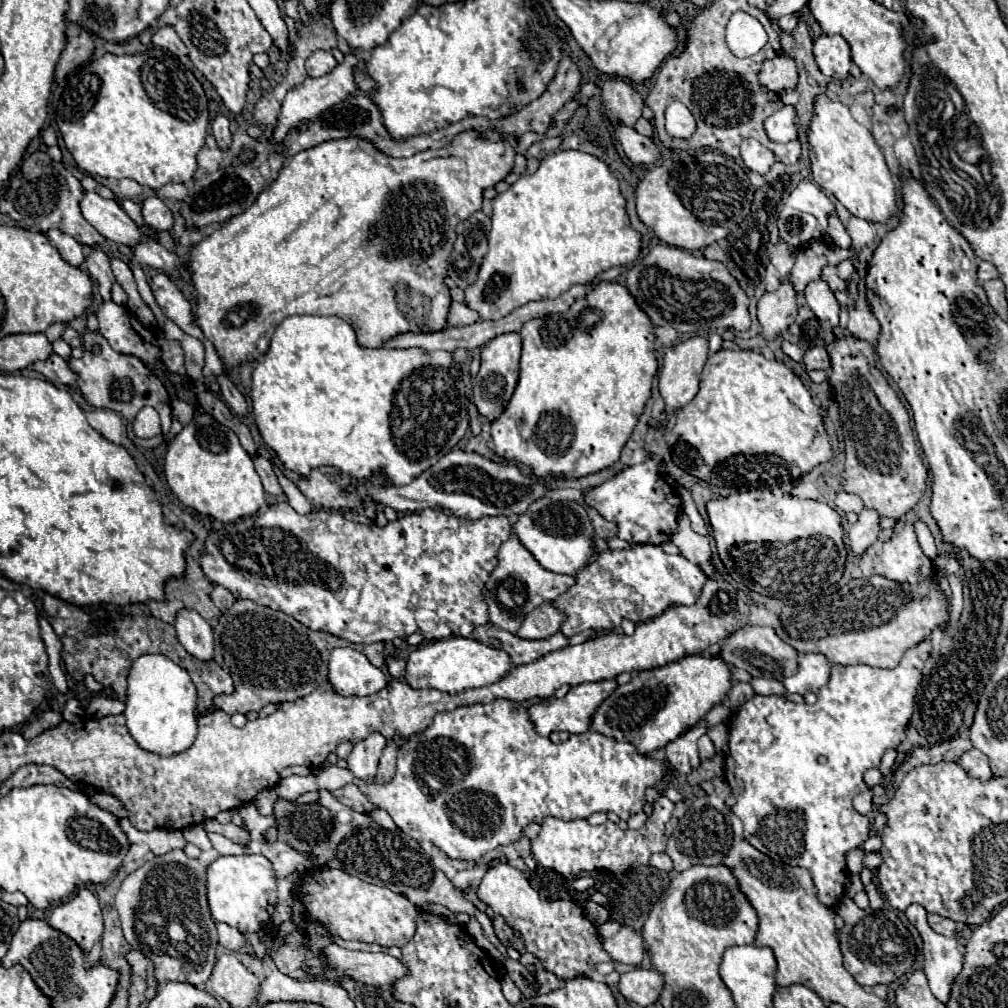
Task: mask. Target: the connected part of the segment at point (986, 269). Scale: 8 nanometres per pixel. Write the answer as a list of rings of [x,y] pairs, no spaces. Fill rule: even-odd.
[[[980,262],[978,264],[978,280],[986,282],[986,280],[992,280],[992,278],[998,278],[996,268],[990,262]]]

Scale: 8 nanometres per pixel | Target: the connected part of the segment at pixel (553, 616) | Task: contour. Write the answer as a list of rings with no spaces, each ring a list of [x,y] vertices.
[[[544,602],[532,614],[528,614],[528,618],[524,620],[524,624],[520,626],[520,630],[516,634],[526,640],[548,638],[560,630],[562,620],[564,620],[562,612],[558,608],[554,608],[552,602]]]

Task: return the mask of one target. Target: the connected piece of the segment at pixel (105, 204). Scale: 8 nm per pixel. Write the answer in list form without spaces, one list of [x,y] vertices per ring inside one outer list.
[[[84,192],[84,198],[80,200],[82,216],[108,240],[122,242],[122,244],[134,244],[140,240],[140,236],[154,238],[154,230],[144,226],[138,228],[118,206],[116,200],[106,200],[98,196],[96,192]]]

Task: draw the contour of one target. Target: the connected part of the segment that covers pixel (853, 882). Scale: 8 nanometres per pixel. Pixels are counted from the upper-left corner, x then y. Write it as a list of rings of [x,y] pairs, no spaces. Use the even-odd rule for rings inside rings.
[[[850,874],[846,881],[845,896],[853,899],[853,897],[859,892],[864,890],[861,878],[857,874]]]

